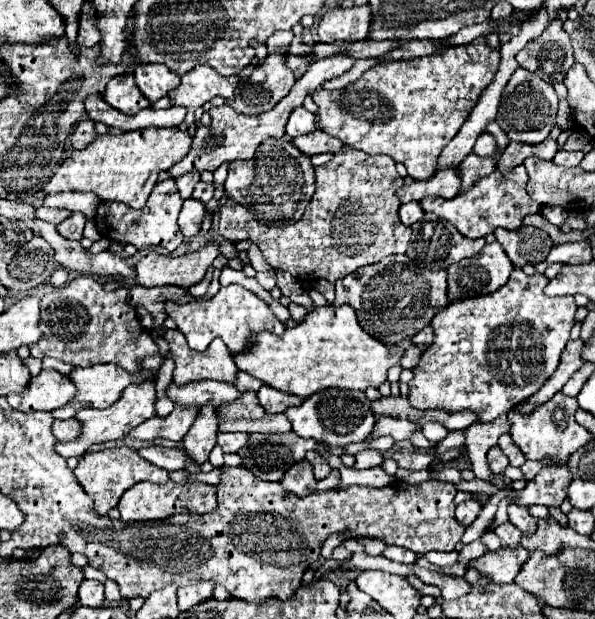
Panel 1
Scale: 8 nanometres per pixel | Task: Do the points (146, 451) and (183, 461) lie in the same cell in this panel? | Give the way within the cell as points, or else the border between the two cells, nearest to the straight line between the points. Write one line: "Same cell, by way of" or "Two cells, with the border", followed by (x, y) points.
Same cell, by way of (164, 459)

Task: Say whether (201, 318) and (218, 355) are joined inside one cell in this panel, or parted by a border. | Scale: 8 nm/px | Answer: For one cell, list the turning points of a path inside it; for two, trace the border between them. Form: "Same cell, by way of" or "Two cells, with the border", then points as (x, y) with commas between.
Two cells, with the border (177, 329), (186, 337), (190, 348), (198, 352), (206, 350), (213, 339), (221, 338), (234, 358)

